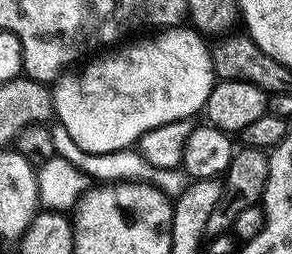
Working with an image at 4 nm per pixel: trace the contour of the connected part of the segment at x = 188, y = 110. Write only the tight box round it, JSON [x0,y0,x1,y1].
[53,27,217,154]

